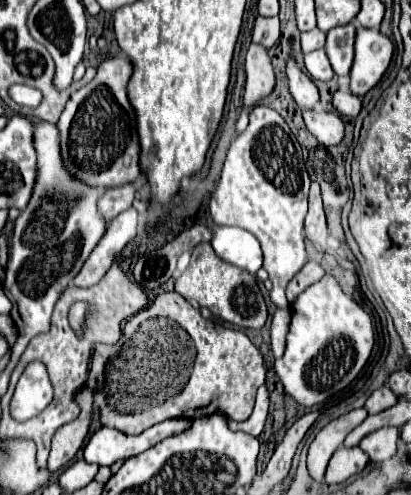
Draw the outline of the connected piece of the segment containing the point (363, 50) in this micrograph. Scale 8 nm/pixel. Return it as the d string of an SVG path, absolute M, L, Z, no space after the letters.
M356 29L356 55L350 71L350 91L366 95L386 73L394 47L386 35L372 29Z

